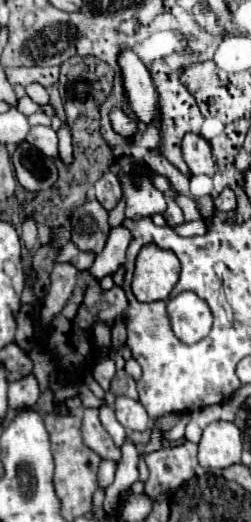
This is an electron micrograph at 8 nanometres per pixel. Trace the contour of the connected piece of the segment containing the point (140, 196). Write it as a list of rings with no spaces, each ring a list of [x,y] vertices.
[[[134,168],[130,174],[120,176],[122,194],[126,198],[126,218],[138,220],[144,216],[164,214],[166,200],[152,184],[152,172],[148,168]]]

